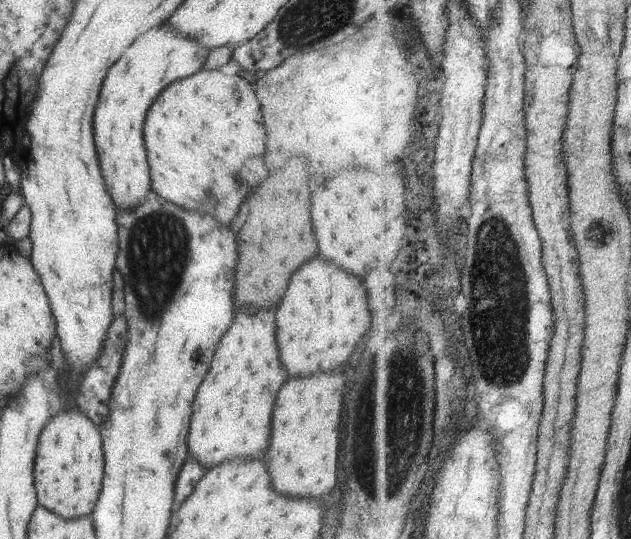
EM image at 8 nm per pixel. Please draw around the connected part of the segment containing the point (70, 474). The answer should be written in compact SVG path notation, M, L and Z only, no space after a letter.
M69 408L51 416L40 430L33 464L39 506L64 519L89 515L101 488L103 452L97 427L84 414Z

